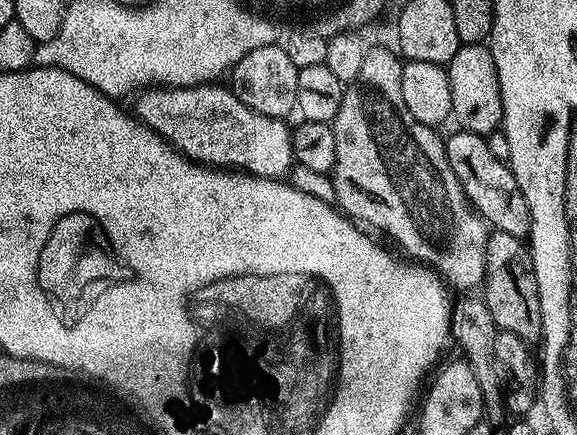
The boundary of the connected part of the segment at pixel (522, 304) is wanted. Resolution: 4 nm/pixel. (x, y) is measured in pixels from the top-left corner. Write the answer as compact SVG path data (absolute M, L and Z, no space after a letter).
M495 230L489 231L484 258L482 297L499 331L513 332L529 342L541 339L542 314L538 282L534 274L531 251L521 237Z

